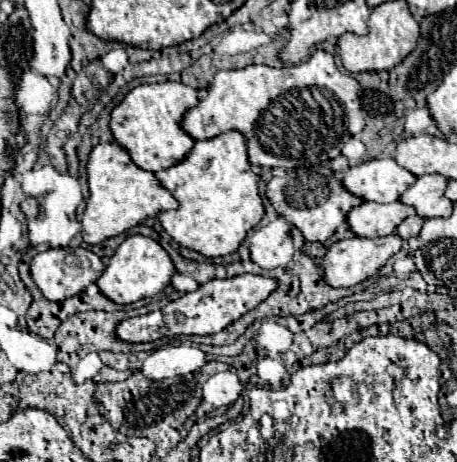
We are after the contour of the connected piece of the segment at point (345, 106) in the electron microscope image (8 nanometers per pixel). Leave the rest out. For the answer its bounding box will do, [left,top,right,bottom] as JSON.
[181,50,365,170]

